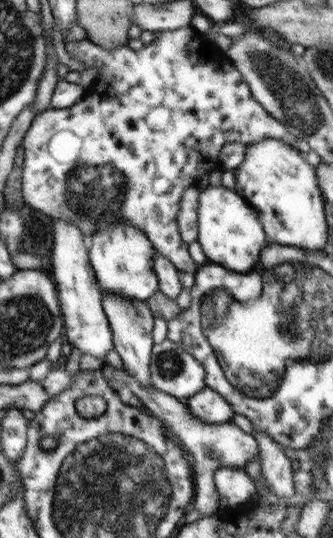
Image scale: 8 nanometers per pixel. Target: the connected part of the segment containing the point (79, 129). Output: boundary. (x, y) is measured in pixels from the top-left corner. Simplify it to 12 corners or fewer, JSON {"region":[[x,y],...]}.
{"region":[[191,26],[71,58],[103,93],[35,115],[26,204],[126,222],[177,271],[227,142],[297,149]]}

